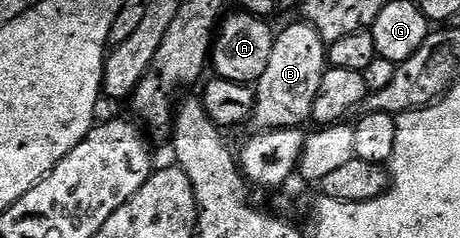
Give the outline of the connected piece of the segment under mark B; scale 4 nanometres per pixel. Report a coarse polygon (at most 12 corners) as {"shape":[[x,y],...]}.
{"shape":[[308,23],[276,34],[255,82],[258,130],[313,116],[327,42]]}

